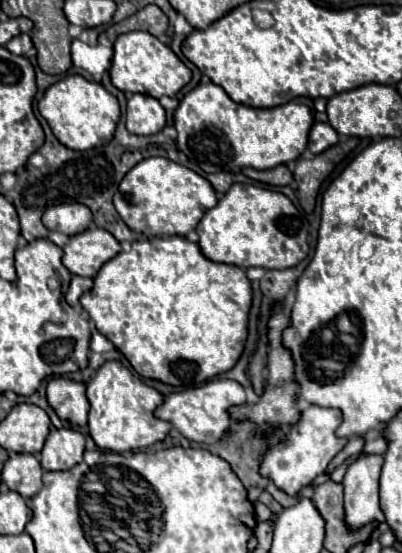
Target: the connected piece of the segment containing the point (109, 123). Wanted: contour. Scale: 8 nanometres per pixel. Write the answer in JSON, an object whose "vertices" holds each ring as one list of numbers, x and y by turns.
{"vertices":[[78,74,64,76,60,82,52,84,38,102,38,110,42,118,50,124,54,136,72,150,98,148,104,142,110,142,116,130,116,122,120,118,118,100,98,82,88,82]]}

